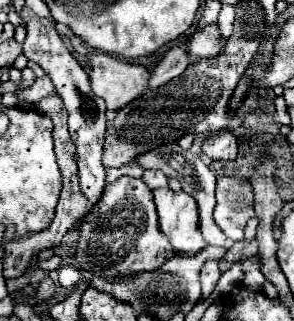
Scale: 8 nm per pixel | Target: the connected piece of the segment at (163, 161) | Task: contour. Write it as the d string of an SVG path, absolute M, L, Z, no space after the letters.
M176 142L172 144L162 144L146 154L140 154L134 158L134 162L142 168L154 168L154 170L162 170L166 176L170 178L176 178L180 180L182 184L182 190L188 192L190 196L196 198L198 206L200 206L200 228L202 228L202 236L206 238L208 244L216 244L216 246L228 246L228 238L222 234L222 230L216 226L214 218L212 218L212 212L214 212L214 206L216 206L216 200L214 200L214 188L216 188L216 174L214 170L210 170L198 156L194 156L190 150L184 150L180 148Z

